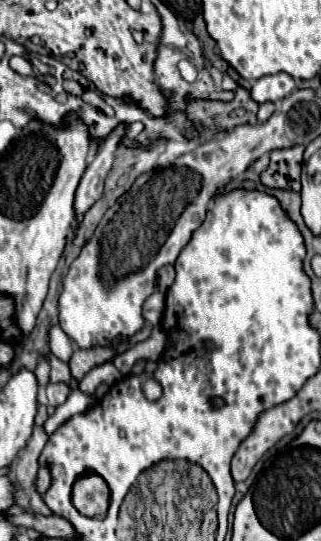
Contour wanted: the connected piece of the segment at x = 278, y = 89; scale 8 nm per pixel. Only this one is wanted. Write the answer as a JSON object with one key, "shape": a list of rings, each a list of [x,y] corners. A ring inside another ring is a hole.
{"shape":[[[276,73],[276,75],[260,77],[252,85],[250,93],[252,93],[252,99],[256,103],[266,103],[266,101],[278,103],[280,99],[290,95],[294,89],[296,89],[296,83],[288,73]]]}

